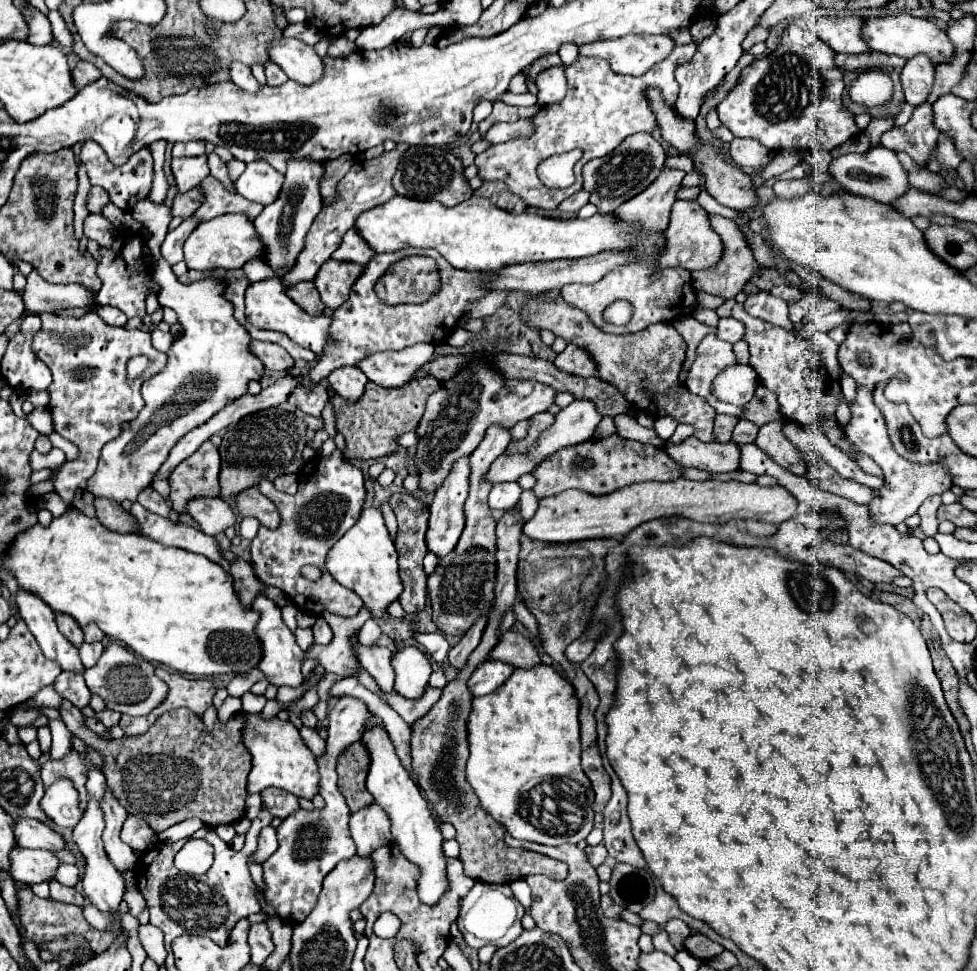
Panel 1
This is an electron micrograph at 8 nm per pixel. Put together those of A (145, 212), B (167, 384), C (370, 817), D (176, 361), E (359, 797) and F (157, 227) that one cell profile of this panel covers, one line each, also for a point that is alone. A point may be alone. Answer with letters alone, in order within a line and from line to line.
A F
B D
C
E

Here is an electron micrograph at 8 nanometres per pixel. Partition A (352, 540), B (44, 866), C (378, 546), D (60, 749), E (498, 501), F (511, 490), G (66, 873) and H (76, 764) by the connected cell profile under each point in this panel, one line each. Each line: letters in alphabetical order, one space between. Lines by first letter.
A C
B
D
E F
G
H

